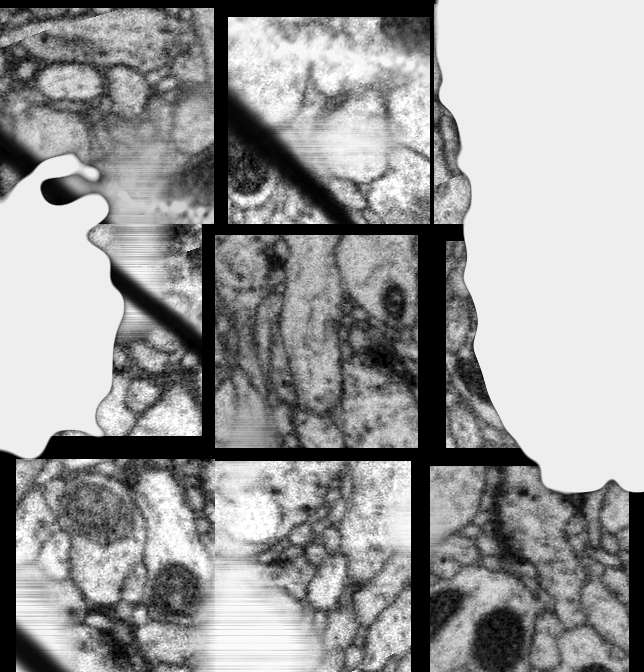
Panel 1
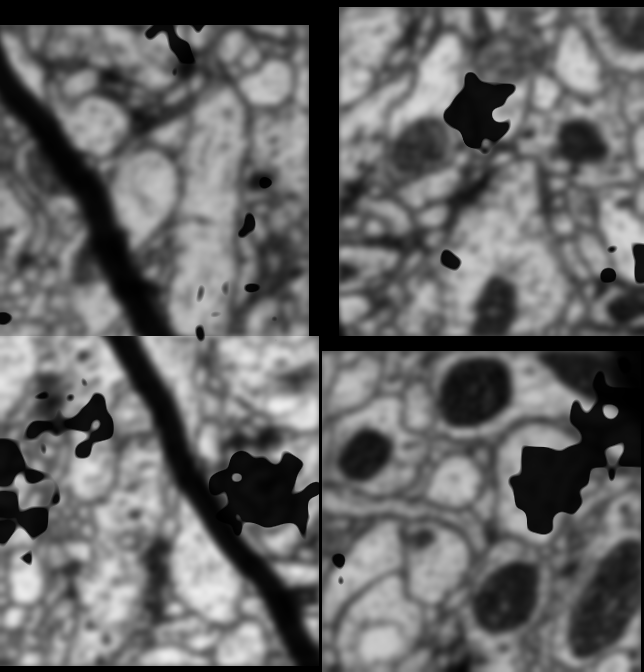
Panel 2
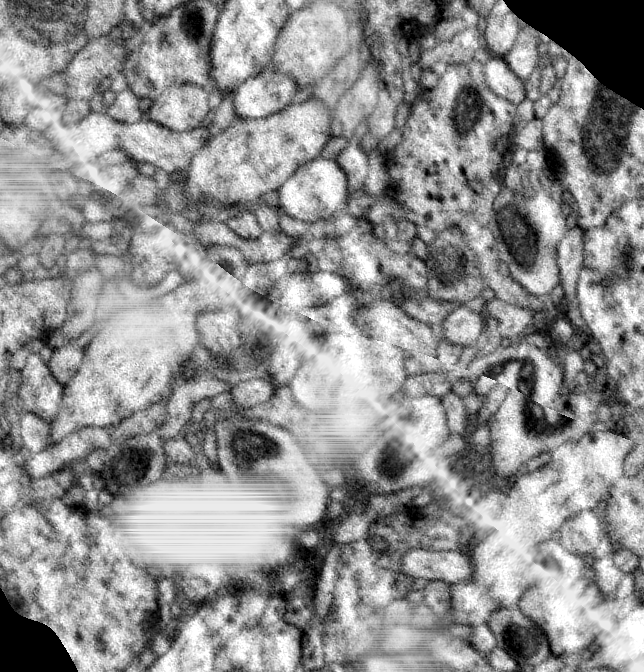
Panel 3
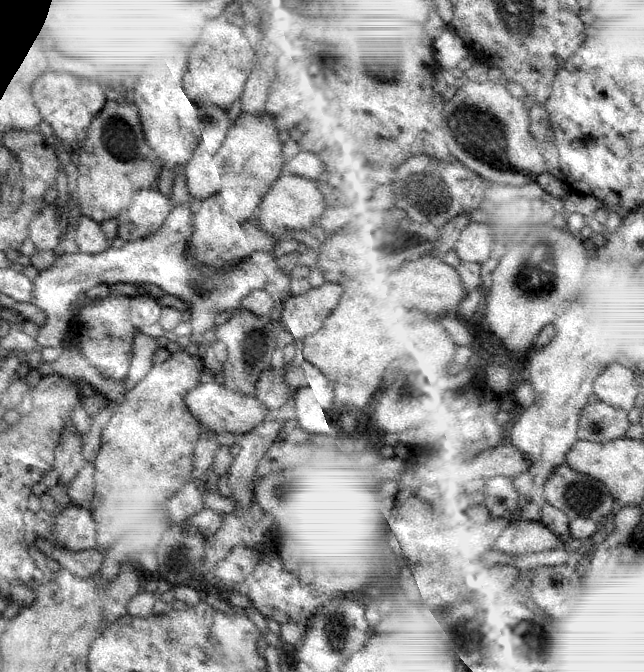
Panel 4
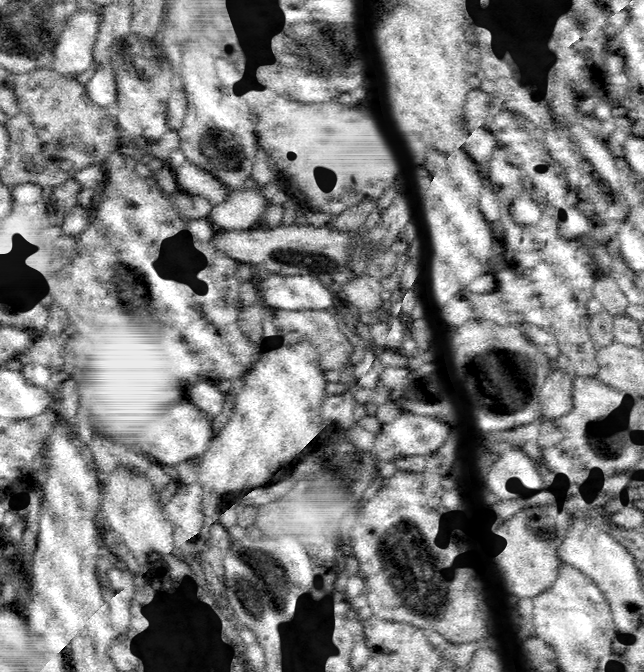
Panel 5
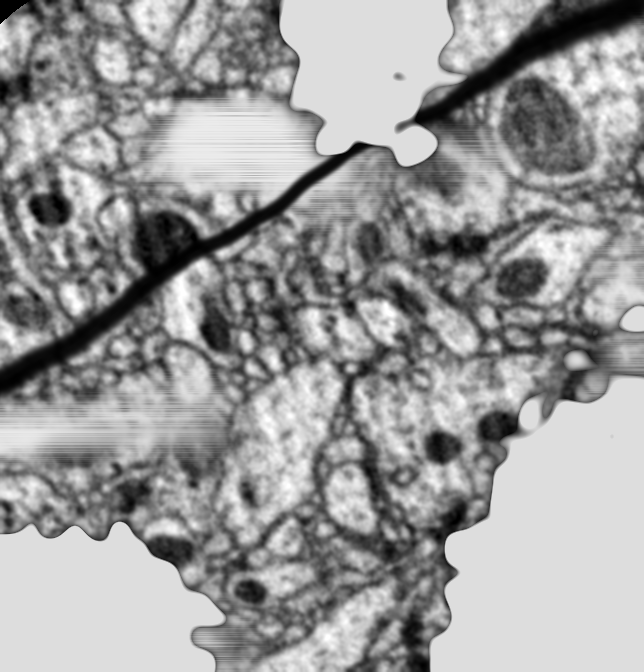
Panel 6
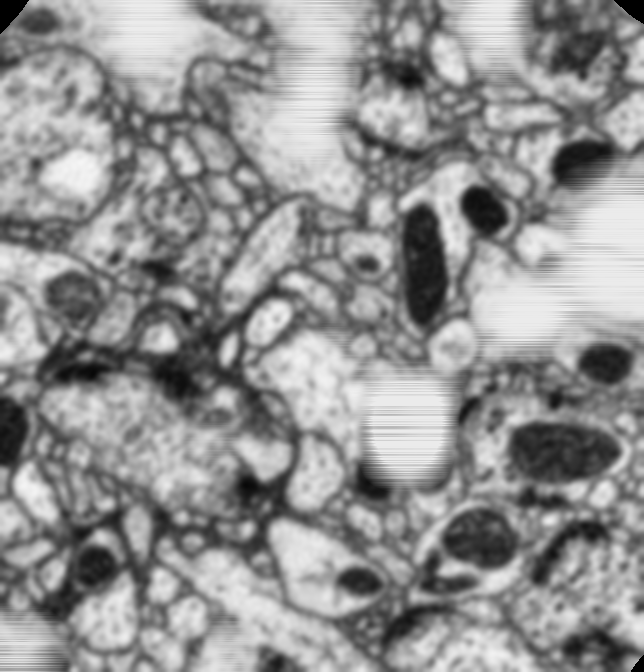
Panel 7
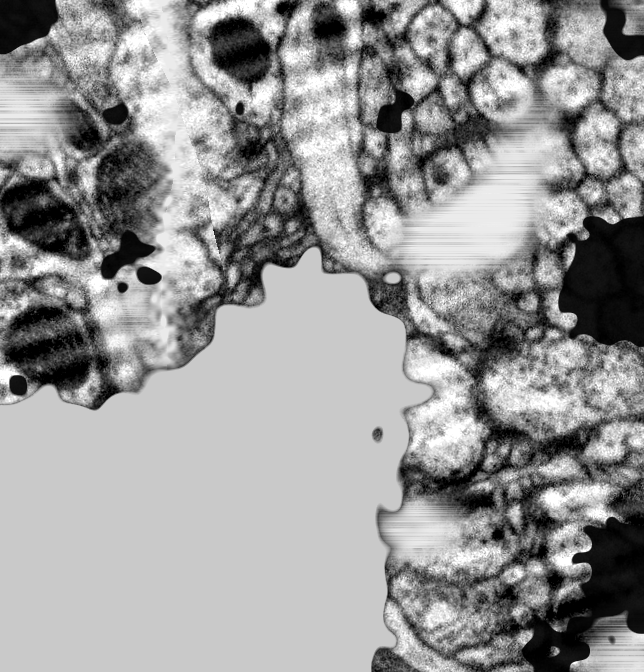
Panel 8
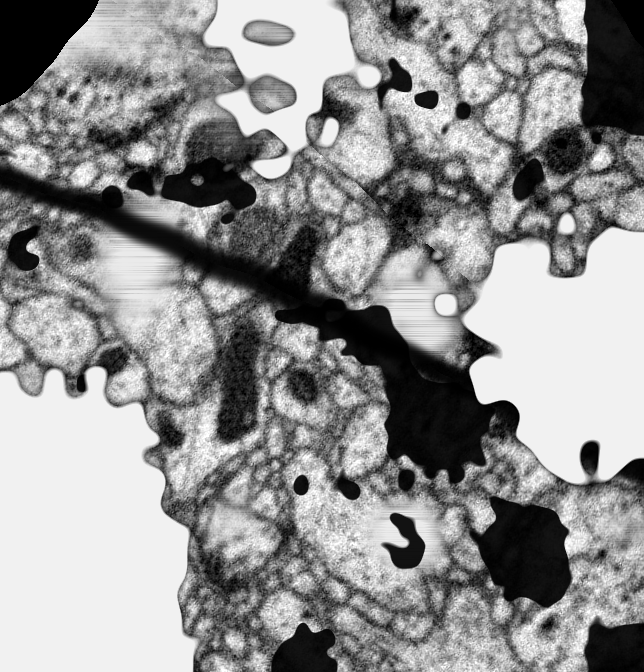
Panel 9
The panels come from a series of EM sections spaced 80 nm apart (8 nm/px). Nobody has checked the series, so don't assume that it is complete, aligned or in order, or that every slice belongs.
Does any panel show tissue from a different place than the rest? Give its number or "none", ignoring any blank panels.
8

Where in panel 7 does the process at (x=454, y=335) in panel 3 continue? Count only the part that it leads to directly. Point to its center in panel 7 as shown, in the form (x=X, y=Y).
(x=369, y=522)

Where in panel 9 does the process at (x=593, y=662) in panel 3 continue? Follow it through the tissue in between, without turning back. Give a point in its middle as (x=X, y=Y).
(x=542, y=17)

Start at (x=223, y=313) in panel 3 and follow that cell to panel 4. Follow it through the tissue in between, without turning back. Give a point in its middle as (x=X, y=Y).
(x=222, y=410)

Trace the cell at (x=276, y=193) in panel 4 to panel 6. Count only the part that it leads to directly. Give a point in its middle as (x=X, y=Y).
(x=190, y=372)

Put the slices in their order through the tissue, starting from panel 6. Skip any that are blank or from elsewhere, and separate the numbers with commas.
6, 5, 2, 1, 7, 9, 4, 3

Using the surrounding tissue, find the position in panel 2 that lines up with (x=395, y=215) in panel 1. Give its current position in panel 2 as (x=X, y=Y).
(x=402, y=636)

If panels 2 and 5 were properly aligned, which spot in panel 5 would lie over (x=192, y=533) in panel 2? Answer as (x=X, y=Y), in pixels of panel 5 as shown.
(x=468, y=209)

